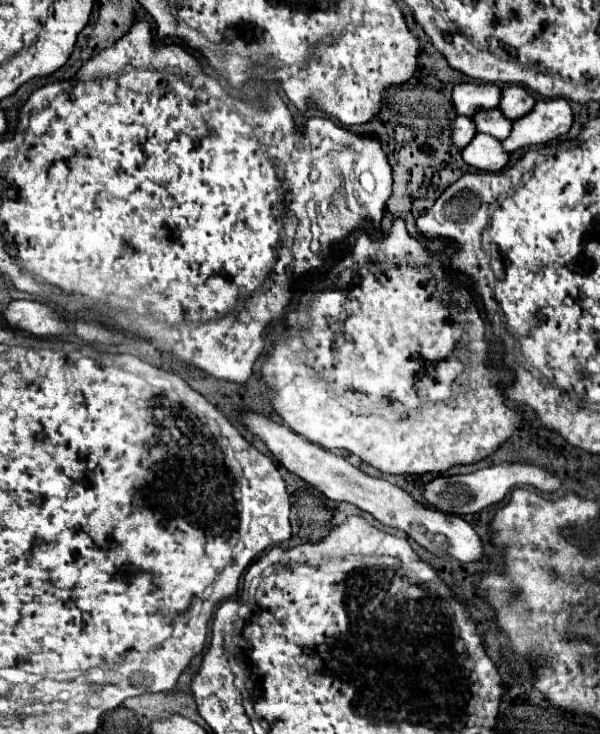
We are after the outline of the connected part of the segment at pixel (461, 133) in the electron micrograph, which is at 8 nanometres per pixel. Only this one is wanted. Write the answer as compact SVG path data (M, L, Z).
M455 117L453 127L451 127L451 143L457 149L463 149L471 139L475 137L475 125L471 121L471 117Z

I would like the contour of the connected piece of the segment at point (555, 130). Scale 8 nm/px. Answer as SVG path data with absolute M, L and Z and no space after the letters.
M539 99L531 113L513 121L511 135L503 141L507 153L547 143L569 131L573 123L573 111L565 99Z

